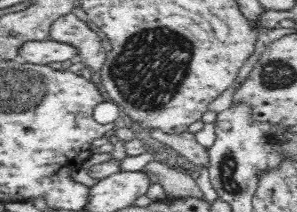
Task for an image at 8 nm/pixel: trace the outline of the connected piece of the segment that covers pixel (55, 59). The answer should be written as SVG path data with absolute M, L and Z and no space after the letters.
M51 40L28 41L18 49L18 60L25 64L49 65L64 61L76 61L78 50L70 44Z

